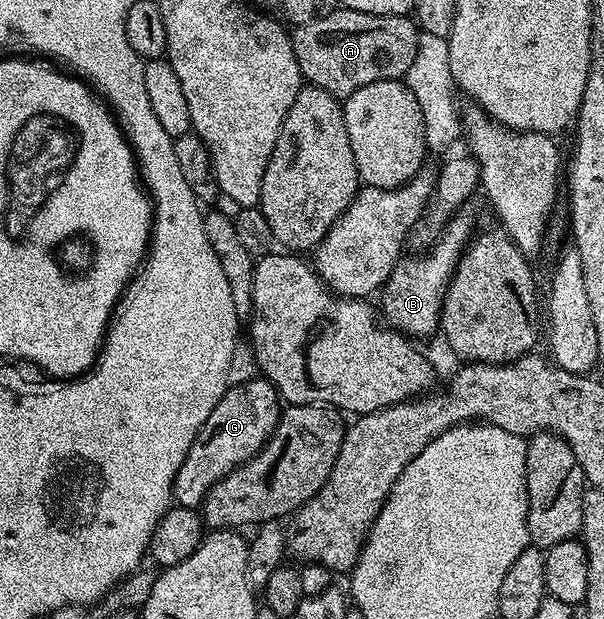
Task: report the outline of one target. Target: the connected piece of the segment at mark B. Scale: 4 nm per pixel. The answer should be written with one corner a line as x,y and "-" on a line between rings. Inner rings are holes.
452,215
443,237
431,248
431,256
419,256
416,260
404,259
396,264
391,271
391,277
381,289
383,296
383,312
387,315
386,323
390,327
406,334
408,337
427,336
439,328
439,317
443,310
443,296
447,285
459,265
465,245
472,239
471,220
467,216
-
407,260
407,261
406,261

